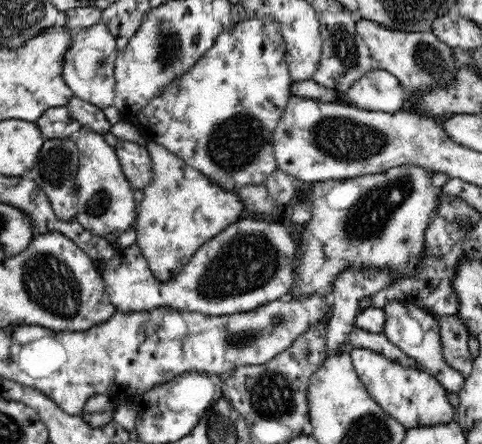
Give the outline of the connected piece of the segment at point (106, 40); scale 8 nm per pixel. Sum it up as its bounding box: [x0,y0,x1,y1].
[63,21,118,110]

